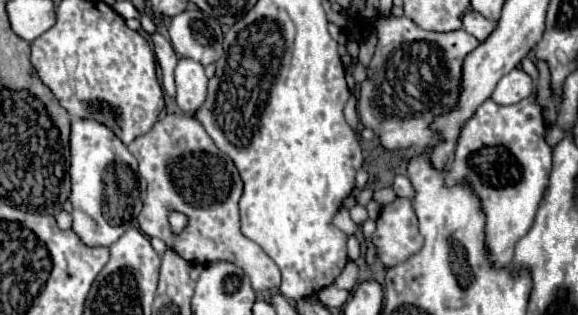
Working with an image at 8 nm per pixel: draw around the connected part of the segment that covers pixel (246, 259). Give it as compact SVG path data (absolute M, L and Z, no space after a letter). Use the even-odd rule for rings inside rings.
M167 113L153 129L129 143L129 151L139 161L139 173L147 181L147 197L143 211L139 213L139 229L149 237L159 237L177 255L193 265L205 265L215 261L227 261L241 267L251 277L255 291L279 287L279 269L271 257L243 237L239 229L239 197L243 193L243 181L233 161L217 149L207 137L207 131L189 113ZM179 211L187 217L187 227L181 233L173 233L169 225L169 213Z

